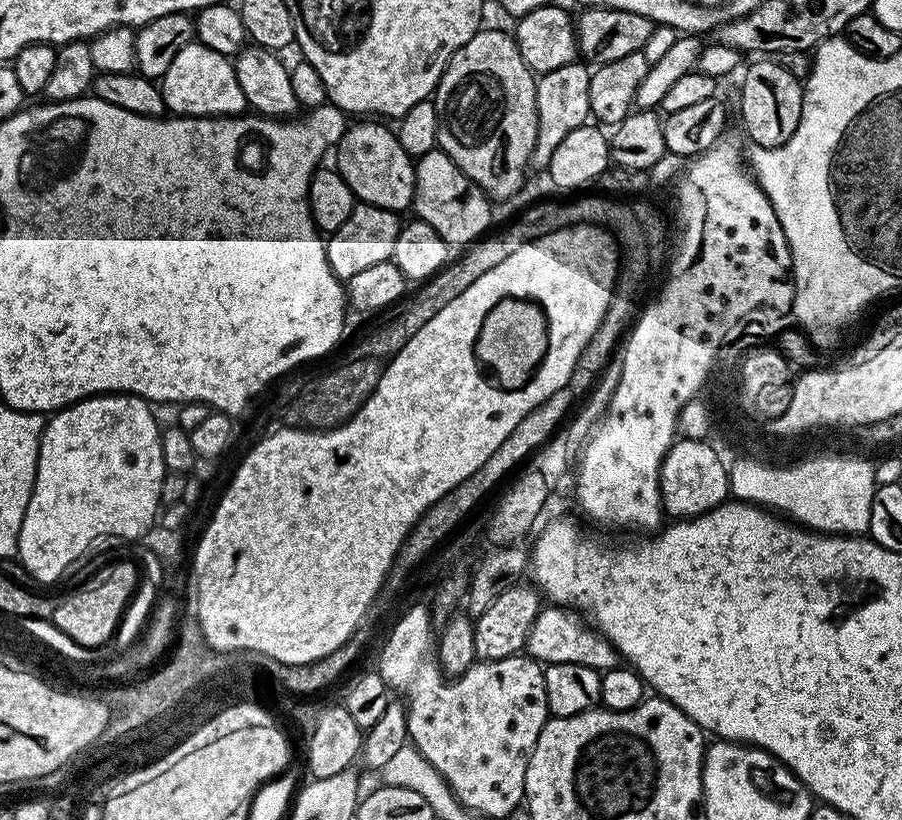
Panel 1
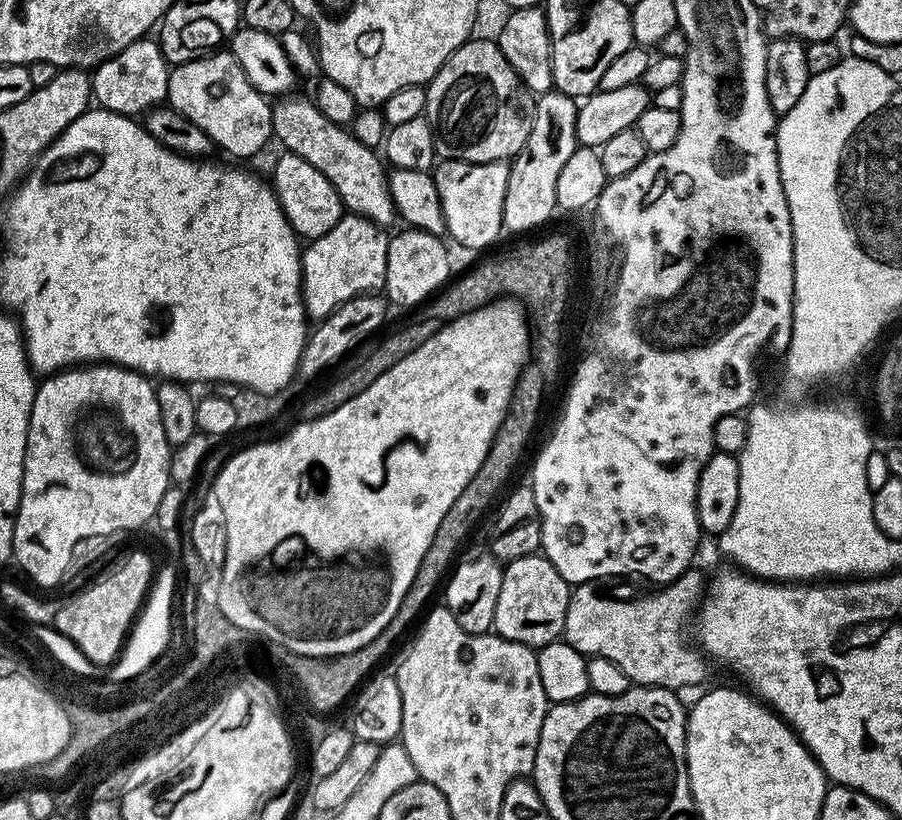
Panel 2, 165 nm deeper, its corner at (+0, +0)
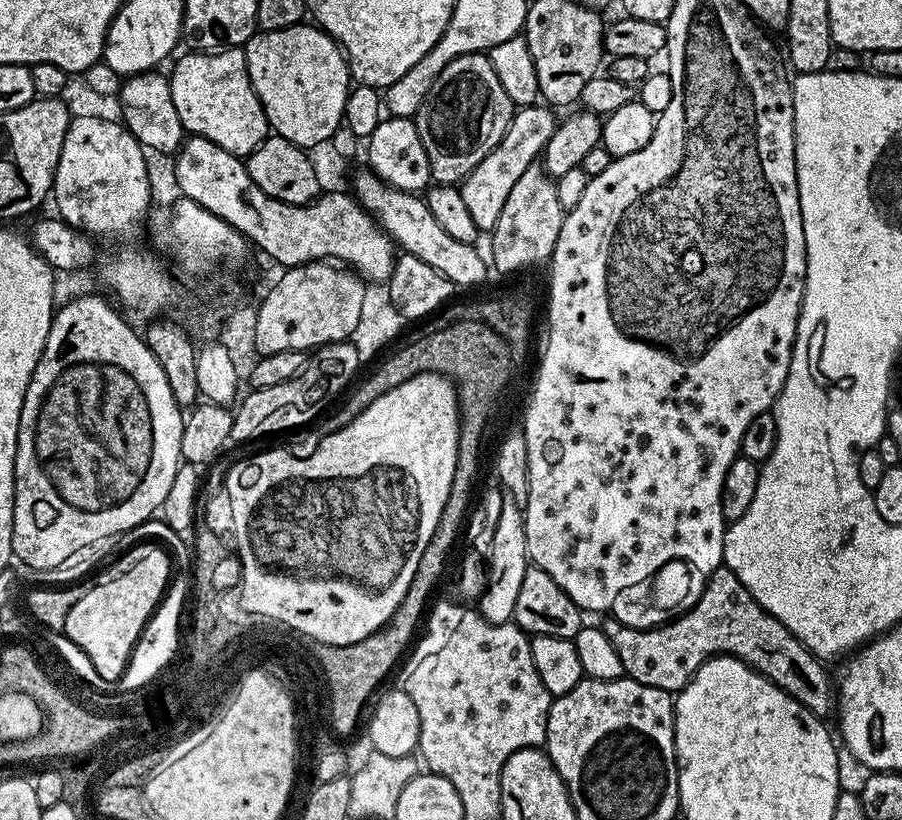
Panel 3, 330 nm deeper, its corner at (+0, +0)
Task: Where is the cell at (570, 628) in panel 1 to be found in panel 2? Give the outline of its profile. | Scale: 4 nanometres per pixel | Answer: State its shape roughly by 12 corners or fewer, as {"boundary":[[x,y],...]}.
{"boundary":[[695,570],[633,600],[575,585],[563,643],[633,685],[692,688],[688,641],[706,591]]}

